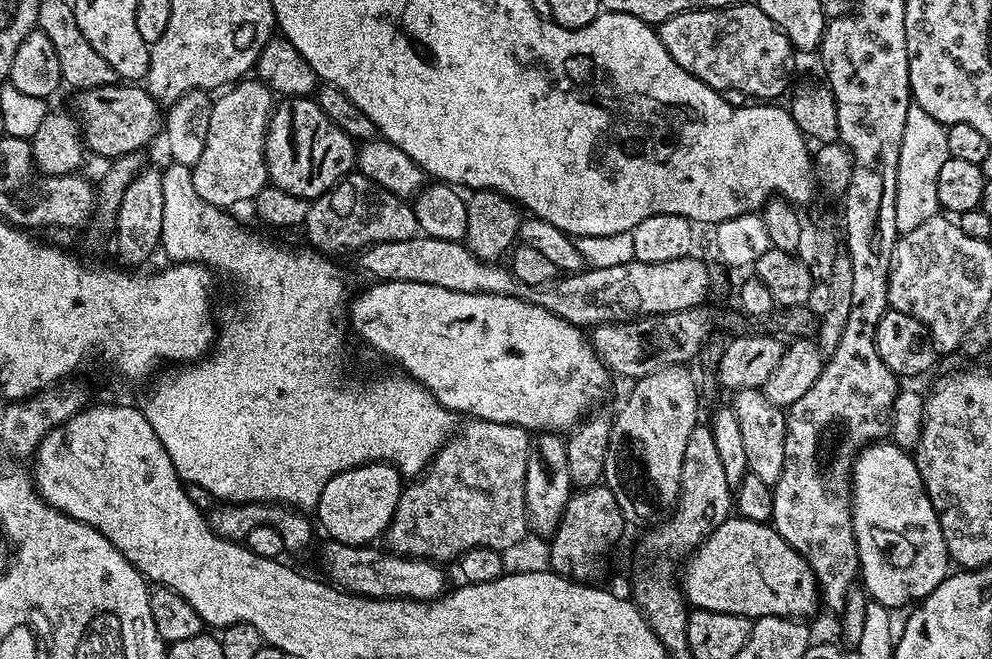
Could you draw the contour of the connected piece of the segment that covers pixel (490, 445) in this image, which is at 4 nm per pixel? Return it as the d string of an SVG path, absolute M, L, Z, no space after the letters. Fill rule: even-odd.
M486 418L485 420L472 421L460 434L453 437L444 447L436 453L430 469L414 484L405 489L401 500L397 502L397 510L400 516L404 516L404 520L408 520L408 516L412 516L412 520L416 520L416 532L420 532L420 540L424 540L424 548L420 548L420 557L427 558L433 562L445 562L444 560L455 561L462 553L475 546L482 548L492 548L498 553L503 553L505 549L517 547L521 543L524 535L529 535L528 515L526 514L526 470L528 469L528 461L530 453L528 453L529 433L525 429L519 428L516 424L506 424L499 421L493 421Z

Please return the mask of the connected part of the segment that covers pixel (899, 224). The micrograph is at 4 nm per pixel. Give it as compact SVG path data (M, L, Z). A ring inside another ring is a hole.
M912 106L906 114L902 146L896 159L896 231L915 231L941 211L940 175L949 159L948 130L926 110Z

